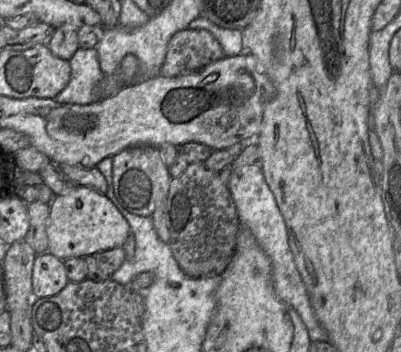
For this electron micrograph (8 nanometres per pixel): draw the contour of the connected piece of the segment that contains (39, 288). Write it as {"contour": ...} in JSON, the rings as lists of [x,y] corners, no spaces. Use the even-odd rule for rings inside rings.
{"contour":[[[47,251],[36,256],[32,269],[34,298],[57,295],[68,282],[64,260]]]}

